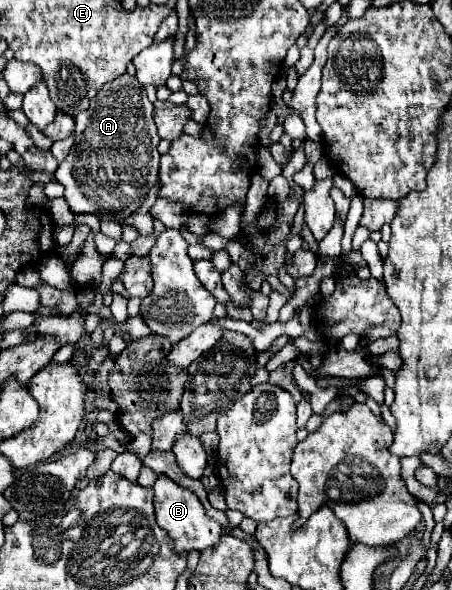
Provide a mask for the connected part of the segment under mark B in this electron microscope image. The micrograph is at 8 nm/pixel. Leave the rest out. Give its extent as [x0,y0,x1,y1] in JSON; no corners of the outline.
[153,476,223,554]

